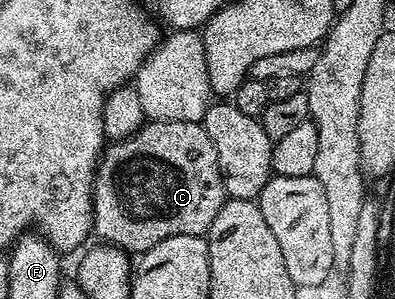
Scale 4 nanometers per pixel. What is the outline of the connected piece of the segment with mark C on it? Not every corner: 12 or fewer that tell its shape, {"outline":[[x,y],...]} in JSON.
{"outline":[[201,122],[102,153],[93,228],[133,256],[208,235],[227,200]]}

